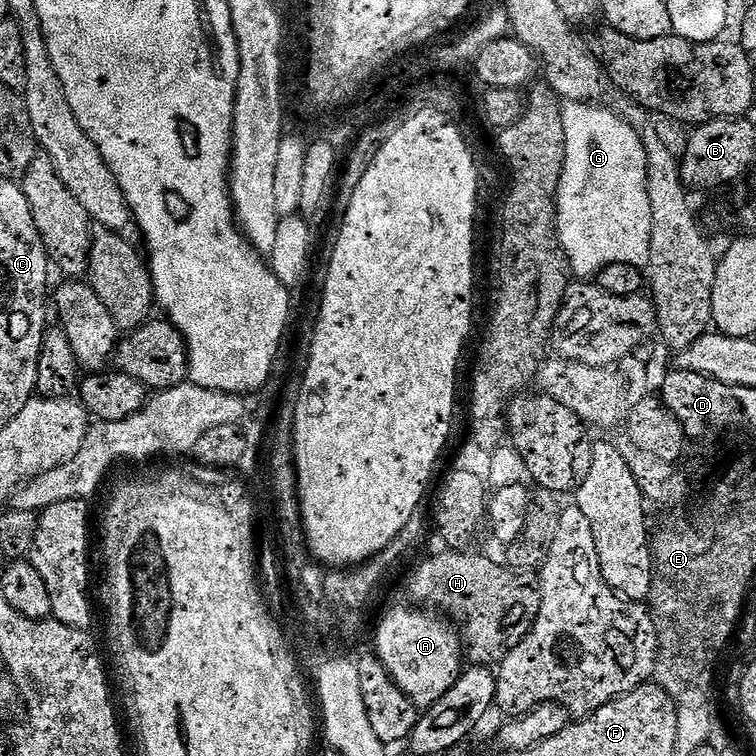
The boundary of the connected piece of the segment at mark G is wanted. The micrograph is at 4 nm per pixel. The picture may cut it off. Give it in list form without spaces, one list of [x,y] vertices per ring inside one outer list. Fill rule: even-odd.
[[[596,102],[563,105],[562,126],[566,130],[566,162],[556,195],[556,233],[568,255],[571,275],[592,278],[614,262],[648,268],[651,242],[651,202],[647,188],[647,154],[639,132],[627,119],[615,116]]]

